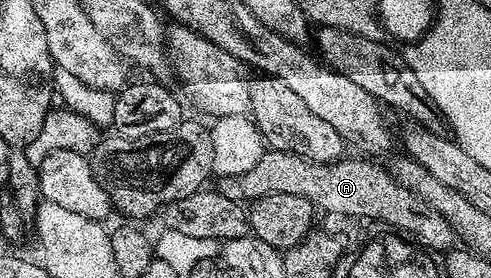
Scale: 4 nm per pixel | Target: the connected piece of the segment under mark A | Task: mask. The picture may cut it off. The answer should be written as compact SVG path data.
M268 149L254 169L238 177L223 177L219 182L218 190L237 201L261 199L274 193L290 193L293 197L306 197L306 201L310 201L317 212L353 215L356 219L377 219L388 226L385 228L395 229L436 253L447 252L457 242L456 232L446 217L442 217L442 213L430 209L422 197L410 193L410 189L402 186L387 166L379 167L368 159L345 157L335 163L311 163L294 153Z

